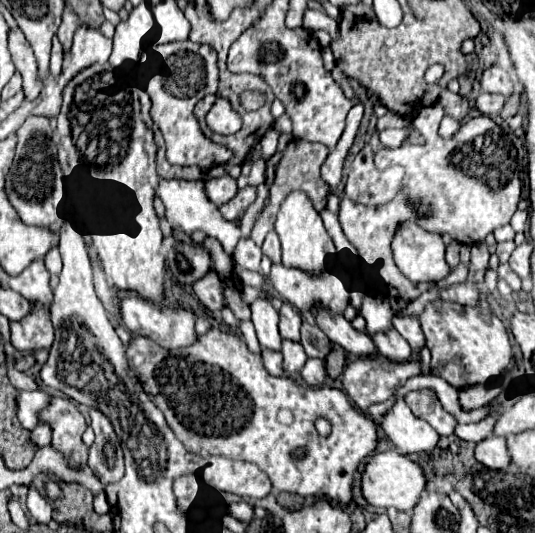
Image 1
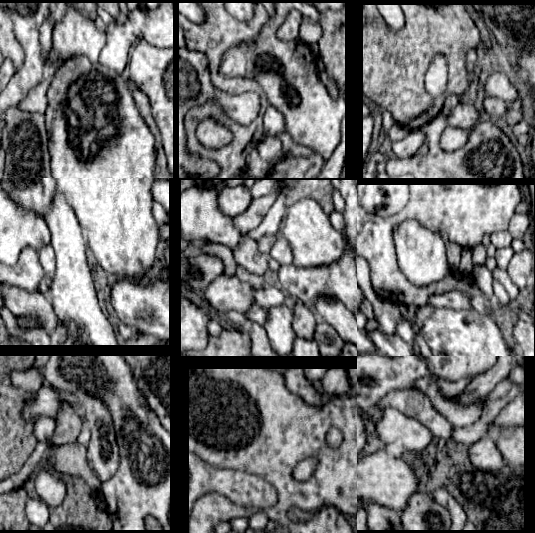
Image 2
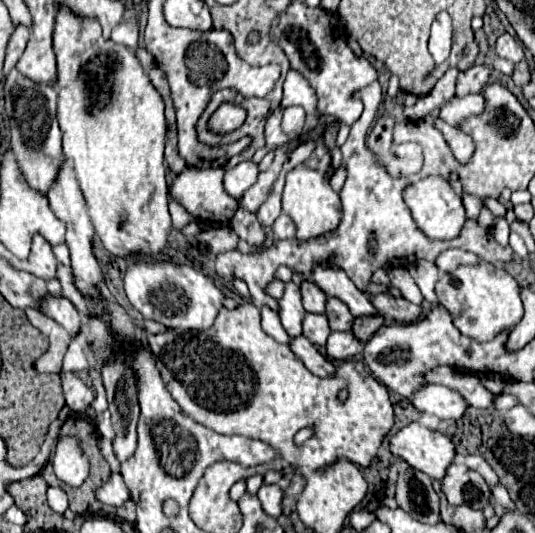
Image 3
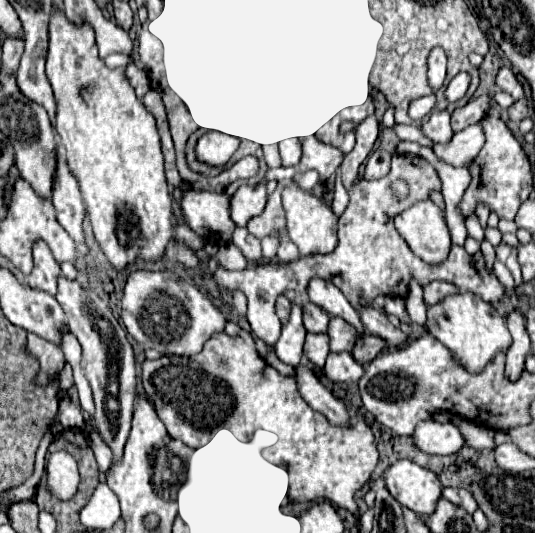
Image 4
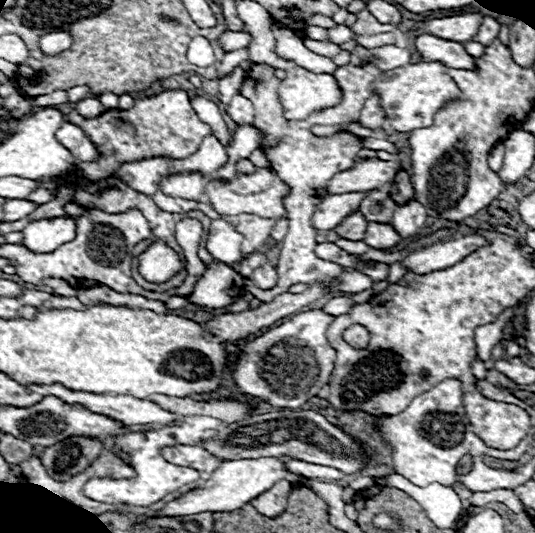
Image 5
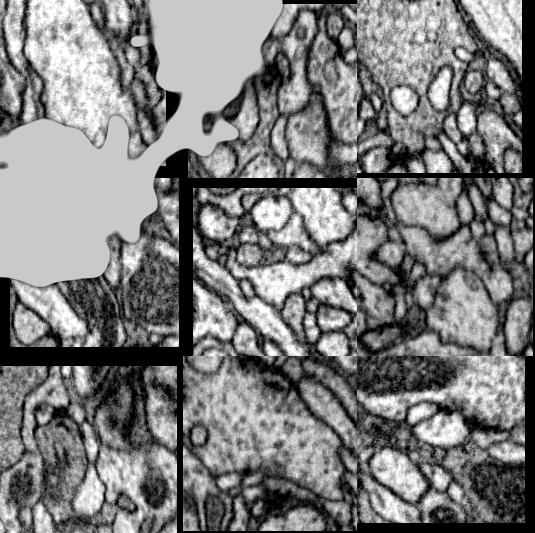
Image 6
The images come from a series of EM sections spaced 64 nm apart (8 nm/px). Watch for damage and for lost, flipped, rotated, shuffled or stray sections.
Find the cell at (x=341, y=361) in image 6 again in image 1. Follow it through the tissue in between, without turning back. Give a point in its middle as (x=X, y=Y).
(x=316, y=372)

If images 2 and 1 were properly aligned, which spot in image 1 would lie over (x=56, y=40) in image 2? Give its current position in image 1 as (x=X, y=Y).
(x=68, y=44)

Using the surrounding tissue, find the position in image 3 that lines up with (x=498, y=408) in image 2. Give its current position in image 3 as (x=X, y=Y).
(x=522, y=372)

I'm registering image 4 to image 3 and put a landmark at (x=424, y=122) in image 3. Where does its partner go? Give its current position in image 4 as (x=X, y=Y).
(x=414, y=153)

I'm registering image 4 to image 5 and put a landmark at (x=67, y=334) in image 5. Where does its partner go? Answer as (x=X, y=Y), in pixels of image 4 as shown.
(x=109, y=98)

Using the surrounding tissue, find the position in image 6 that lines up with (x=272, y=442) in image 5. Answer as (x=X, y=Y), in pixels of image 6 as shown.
(x=83, y=302)

